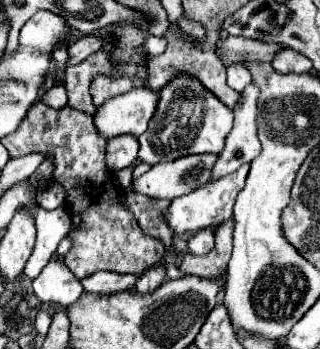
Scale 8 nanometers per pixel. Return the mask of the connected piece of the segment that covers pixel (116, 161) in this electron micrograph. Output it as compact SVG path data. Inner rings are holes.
M117 136L107 142L107 156L105 164L109 172L119 172L121 168L127 168L135 162L139 150L139 142L133 136Z

